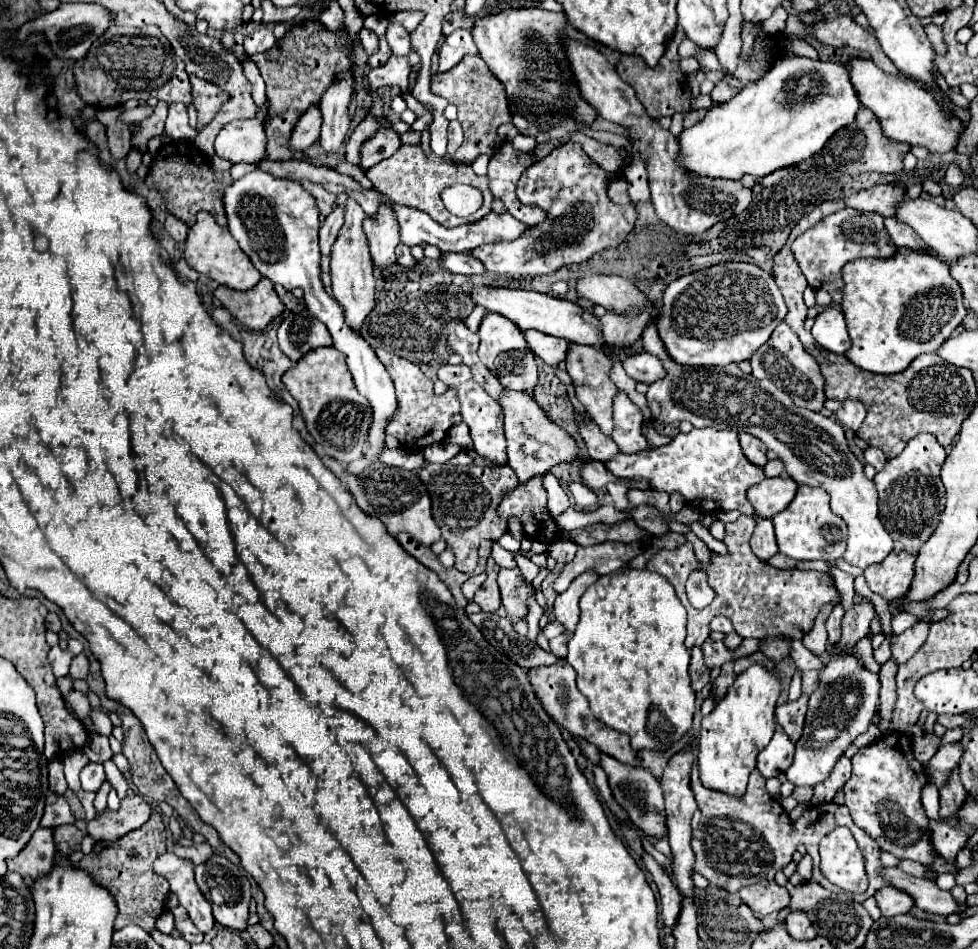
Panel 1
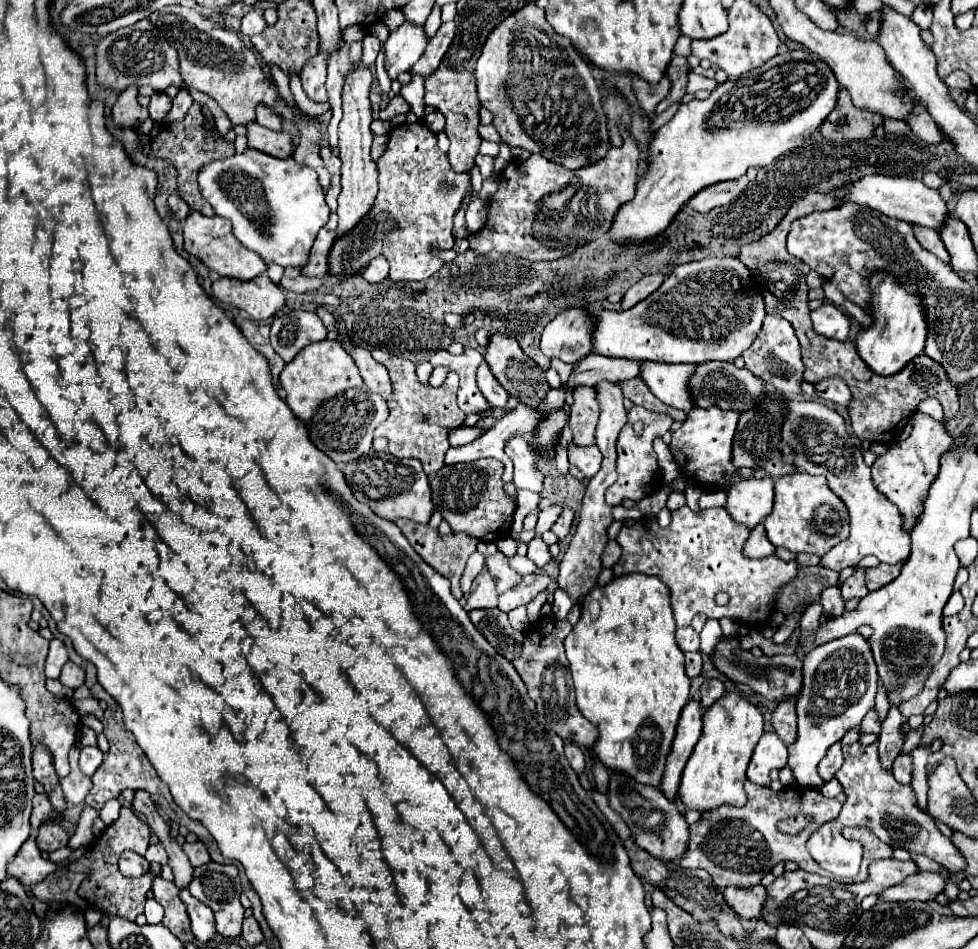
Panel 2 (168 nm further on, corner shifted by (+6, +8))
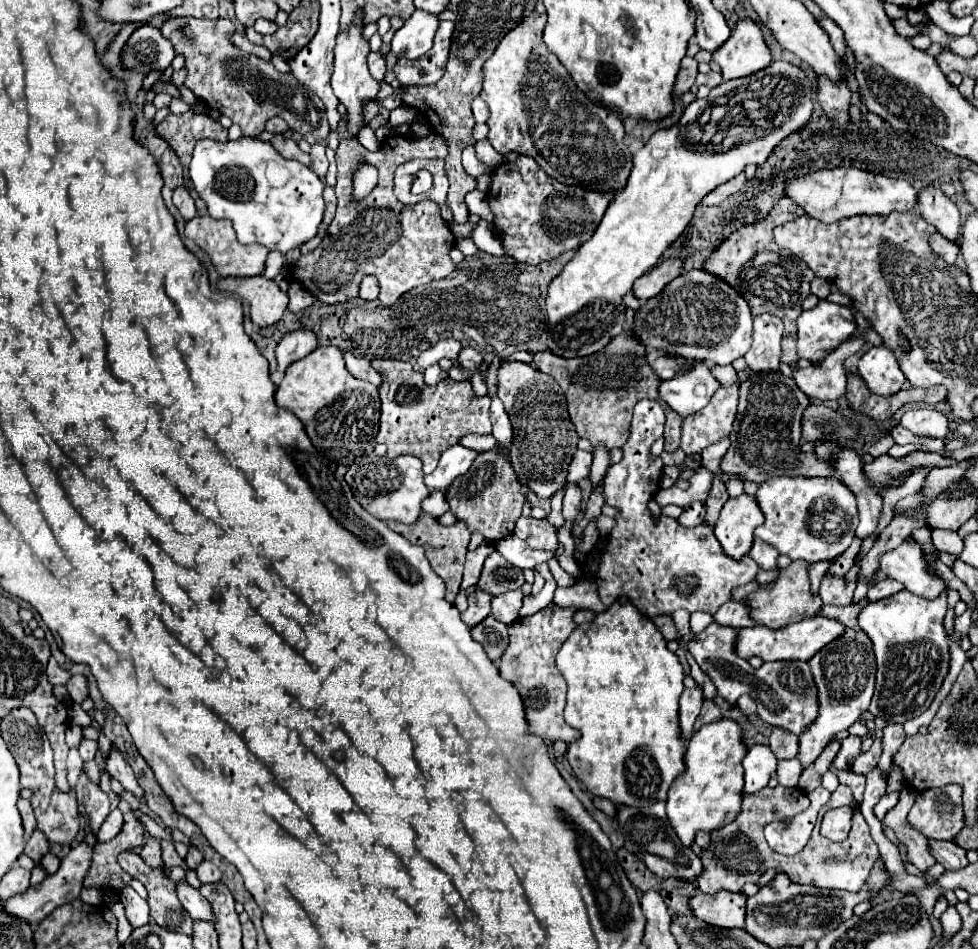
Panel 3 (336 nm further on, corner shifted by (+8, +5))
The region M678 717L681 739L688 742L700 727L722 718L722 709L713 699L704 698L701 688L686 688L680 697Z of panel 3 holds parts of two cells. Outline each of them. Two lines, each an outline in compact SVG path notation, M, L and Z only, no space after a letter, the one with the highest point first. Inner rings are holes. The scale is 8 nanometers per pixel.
M684 689L679 701L679 728L681 739L688 742L694 734L695 720L700 713L704 701L702 689Z
M704 698L700 713L695 720L694 730L700 729L700 727L706 725L706 723L711 723L713 720L718 721L720 718L722 718L722 709L713 699Z

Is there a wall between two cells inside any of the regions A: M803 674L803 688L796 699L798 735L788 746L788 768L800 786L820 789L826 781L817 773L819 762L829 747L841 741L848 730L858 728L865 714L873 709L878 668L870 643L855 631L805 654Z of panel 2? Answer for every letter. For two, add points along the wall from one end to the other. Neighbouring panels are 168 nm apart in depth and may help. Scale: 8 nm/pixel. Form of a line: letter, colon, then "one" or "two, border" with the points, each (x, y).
A: one

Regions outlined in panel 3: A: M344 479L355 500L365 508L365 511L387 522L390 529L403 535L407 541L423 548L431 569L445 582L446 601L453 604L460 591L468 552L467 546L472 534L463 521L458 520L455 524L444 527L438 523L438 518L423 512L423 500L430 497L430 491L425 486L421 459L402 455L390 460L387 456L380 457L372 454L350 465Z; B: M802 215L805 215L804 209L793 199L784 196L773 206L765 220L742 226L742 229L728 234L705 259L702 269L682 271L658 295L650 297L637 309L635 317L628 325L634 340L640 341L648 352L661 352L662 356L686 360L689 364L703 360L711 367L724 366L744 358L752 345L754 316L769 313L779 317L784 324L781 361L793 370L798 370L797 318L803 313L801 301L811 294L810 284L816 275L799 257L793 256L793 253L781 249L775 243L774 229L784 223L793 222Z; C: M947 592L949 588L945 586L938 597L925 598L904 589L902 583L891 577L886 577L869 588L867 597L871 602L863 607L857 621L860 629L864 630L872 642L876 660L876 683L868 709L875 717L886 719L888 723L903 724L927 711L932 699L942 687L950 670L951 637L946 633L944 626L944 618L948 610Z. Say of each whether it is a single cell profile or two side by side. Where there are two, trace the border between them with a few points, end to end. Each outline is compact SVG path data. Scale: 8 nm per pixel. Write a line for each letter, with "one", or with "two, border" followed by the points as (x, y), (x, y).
A: two, border (422, 511), (418, 518), (410, 524), (394, 519), (390, 519), (387, 522)
B: two, border (703, 268), (726, 280), (748, 303), (754, 315)
C: two, border (903, 588), (884, 598), (871, 601)

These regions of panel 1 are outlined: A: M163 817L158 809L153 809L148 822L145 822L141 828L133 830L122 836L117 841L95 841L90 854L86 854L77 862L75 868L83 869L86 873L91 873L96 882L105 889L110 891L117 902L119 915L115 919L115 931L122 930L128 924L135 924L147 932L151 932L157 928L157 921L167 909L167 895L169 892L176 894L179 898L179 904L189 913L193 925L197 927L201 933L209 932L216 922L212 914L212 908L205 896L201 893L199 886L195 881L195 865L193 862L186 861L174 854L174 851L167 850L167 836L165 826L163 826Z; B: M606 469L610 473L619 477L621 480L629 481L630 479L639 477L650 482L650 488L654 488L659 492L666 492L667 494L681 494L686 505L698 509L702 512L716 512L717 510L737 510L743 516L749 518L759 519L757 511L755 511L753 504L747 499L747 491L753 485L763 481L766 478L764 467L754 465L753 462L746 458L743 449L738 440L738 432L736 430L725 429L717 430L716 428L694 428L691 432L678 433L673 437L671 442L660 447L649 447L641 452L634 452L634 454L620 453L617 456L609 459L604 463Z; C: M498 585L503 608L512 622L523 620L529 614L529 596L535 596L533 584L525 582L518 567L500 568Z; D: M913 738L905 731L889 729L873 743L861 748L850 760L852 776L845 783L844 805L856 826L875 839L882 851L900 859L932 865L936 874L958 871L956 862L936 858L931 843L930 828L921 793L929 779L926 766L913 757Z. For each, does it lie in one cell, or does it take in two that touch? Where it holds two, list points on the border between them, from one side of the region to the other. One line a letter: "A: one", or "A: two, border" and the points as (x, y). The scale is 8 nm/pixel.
A: two, border (167, 852), (161, 854), (154, 861), (152, 867), (168, 883), (170, 891)
B: one
C: one
D: one

